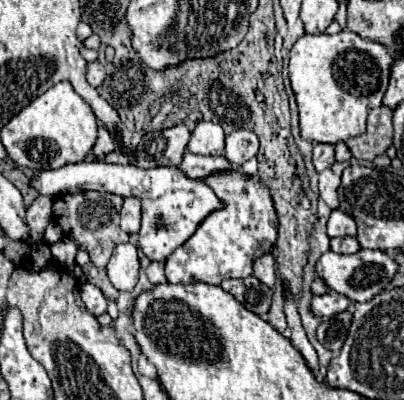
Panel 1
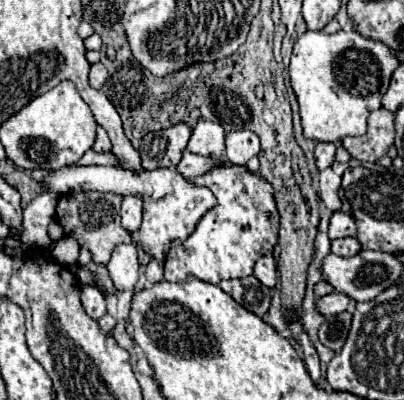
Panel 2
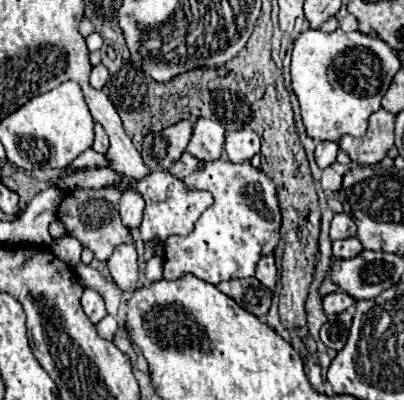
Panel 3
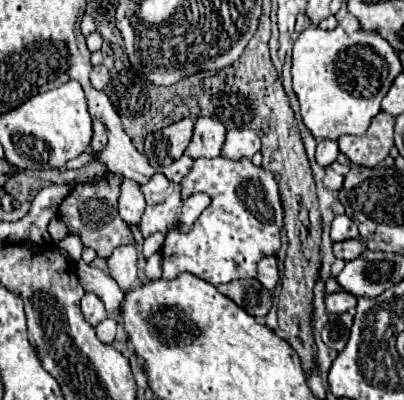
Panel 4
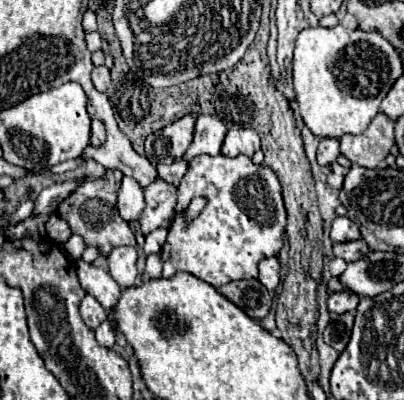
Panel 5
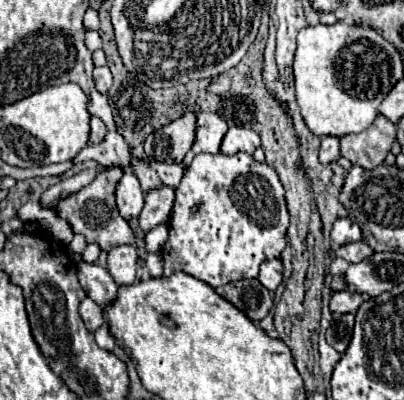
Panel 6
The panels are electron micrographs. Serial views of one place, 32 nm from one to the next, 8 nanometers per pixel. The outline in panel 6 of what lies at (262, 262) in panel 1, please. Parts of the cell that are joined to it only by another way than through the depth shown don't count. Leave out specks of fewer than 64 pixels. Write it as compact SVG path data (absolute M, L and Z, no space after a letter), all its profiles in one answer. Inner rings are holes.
M276 258L276 260L266 260L262 266L260 266L260 284L264 288L268 288L270 292L274 292L278 288L278 284L282 282L282 272L284 272L284 266L282 262Z

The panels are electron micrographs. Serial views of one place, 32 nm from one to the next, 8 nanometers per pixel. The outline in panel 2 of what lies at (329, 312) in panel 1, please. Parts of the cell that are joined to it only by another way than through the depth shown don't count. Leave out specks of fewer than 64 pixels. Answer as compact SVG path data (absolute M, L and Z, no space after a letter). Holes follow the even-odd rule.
M332 292L332 294L326 294L322 298L318 298L318 310L324 314L324 316L332 316L332 314L340 314L344 312L348 306L350 306L350 298L342 292Z

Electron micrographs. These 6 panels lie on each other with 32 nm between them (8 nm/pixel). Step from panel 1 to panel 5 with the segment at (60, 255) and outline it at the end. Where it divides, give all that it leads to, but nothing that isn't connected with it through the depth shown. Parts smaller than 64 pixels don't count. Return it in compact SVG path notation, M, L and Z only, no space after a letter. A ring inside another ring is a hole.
M74 234L66 244L62 244L62 248L64 248L64 252L66 252L70 258L78 260L78 258L82 256L86 244L84 244L84 238L82 238L82 236L76 236L76 234Z

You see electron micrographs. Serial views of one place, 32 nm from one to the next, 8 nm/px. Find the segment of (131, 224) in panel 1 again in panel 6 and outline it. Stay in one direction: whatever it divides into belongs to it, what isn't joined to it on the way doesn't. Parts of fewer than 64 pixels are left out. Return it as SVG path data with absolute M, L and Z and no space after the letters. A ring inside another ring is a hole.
M124 174L116 186L116 204L120 214L128 220L138 216L144 206L144 192L134 174Z

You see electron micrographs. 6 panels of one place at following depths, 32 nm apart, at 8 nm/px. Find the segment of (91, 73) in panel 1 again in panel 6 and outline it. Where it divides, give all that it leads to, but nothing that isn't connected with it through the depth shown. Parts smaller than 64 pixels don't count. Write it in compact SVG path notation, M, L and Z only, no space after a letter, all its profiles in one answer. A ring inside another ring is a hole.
M100 66L94 68L94 82L96 82L96 90L100 94L106 94L112 88L112 72L108 66Z

